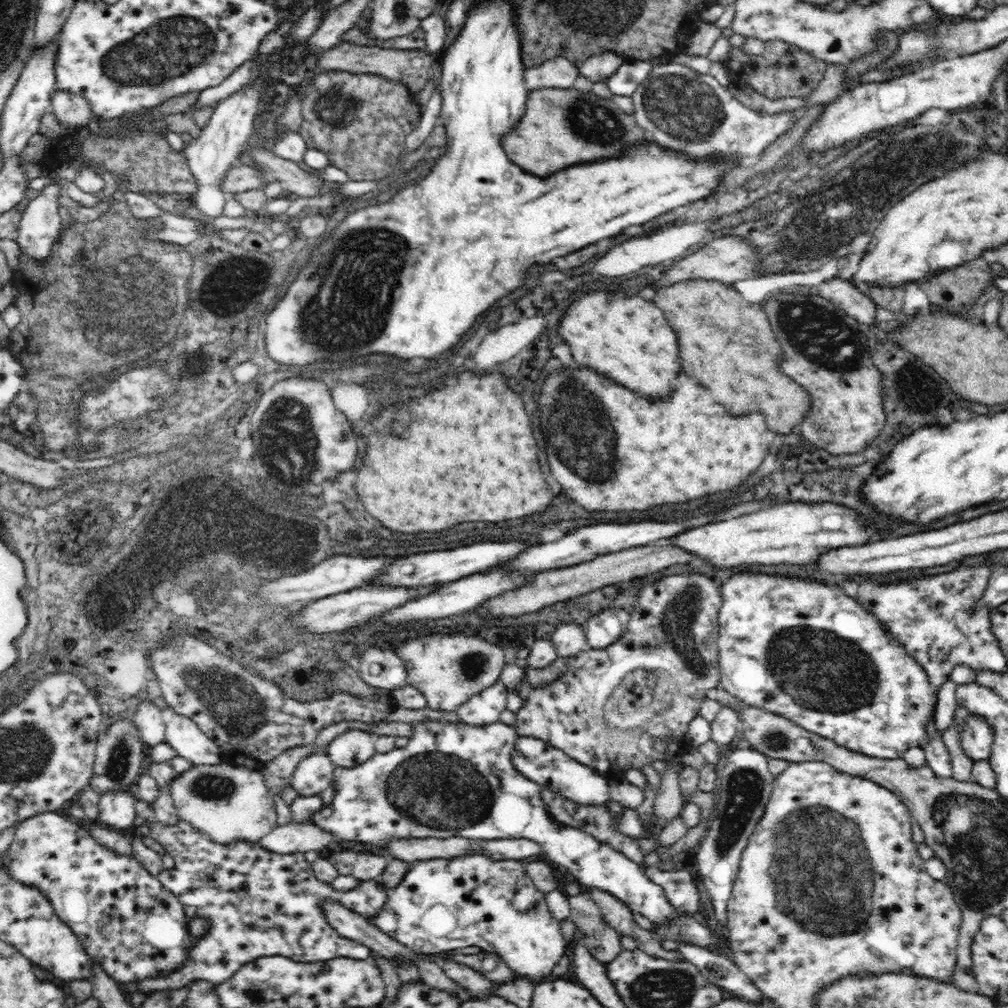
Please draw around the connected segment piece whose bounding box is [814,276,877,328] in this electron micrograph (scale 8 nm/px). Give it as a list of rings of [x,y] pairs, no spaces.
[[[837,276],[816,288],[818,289],[814,291],[816,294],[834,303],[863,327],[877,324],[876,303],[867,296],[866,292],[856,289],[852,282]]]

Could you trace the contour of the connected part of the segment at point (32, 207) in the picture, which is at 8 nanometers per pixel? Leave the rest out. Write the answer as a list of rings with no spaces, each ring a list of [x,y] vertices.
[[[48,184],[25,206],[16,228],[16,244],[21,252],[40,262],[50,256],[50,250],[61,234],[58,206],[62,184]]]

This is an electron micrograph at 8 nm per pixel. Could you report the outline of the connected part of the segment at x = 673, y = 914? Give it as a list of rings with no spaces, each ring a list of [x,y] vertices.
[[[428,719],[427,721],[420,721],[411,724],[412,734],[409,736],[409,744],[406,747],[398,748],[390,752],[376,753],[373,758],[362,762],[356,768],[336,767],[334,769],[333,782],[335,785],[335,795],[330,804],[324,805],[318,812],[314,812],[309,817],[309,822],[313,822],[320,828],[323,828],[326,832],[331,832],[334,836],[337,836],[338,840],[354,840],[354,842],[366,842],[366,844],[374,844],[374,846],[388,846],[388,842],[392,840],[404,840],[404,839],[425,839],[430,837],[436,837],[439,839],[450,838],[450,836],[464,836],[464,838],[482,838],[482,840],[490,840],[490,838],[528,838],[538,842],[542,845],[542,853],[544,856],[548,856],[552,862],[556,862],[559,868],[565,870],[569,878],[575,880],[583,889],[600,889],[612,894],[618,898],[624,905],[628,906],[632,912],[637,912],[649,918],[655,925],[663,925],[680,915],[686,915],[686,912],[679,912],[676,908],[670,905],[668,898],[664,894],[663,888],[652,882],[644,872],[644,866],[630,860],[625,854],[614,850],[610,845],[600,842],[596,837],[591,834],[586,834],[580,829],[572,828],[570,826],[564,826],[559,822],[556,822],[547,811],[544,801],[541,799],[541,786],[535,784],[528,777],[522,776],[520,772],[514,769],[514,763],[512,763],[512,749],[517,741],[516,731],[508,724],[498,721],[486,726],[474,726],[466,723],[450,723],[448,721],[434,721],[434,719]]]

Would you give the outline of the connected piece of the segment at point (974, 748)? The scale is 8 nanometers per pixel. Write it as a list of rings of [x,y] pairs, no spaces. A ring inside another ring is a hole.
[[[970,715],[966,718],[960,733],[961,746],[975,762],[989,760],[992,743],[994,742],[993,728],[980,716]]]

